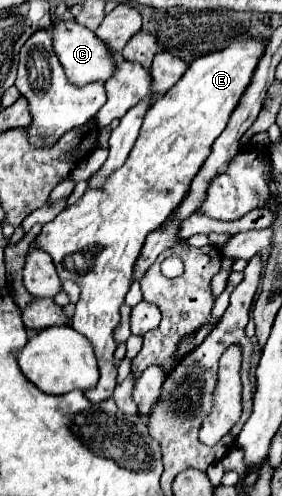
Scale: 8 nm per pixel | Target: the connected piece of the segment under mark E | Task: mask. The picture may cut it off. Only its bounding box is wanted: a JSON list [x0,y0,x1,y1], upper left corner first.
[37,39,265,403]

